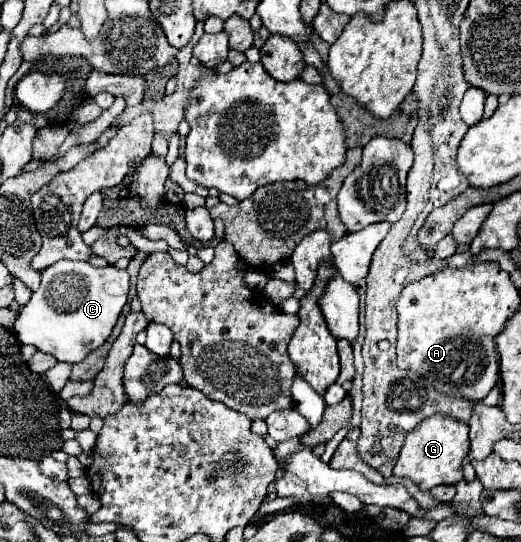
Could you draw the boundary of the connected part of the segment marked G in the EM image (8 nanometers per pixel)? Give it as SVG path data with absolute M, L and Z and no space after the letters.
M434 414L408 434L394 466L394 476L412 480L420 490L430 490L440 484L458 484L462 480L462 460L468 450L468 424L450 416Z

